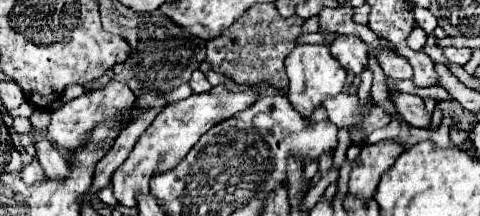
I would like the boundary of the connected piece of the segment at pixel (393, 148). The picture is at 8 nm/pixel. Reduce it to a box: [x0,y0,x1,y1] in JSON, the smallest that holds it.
[349,139,405,199]

